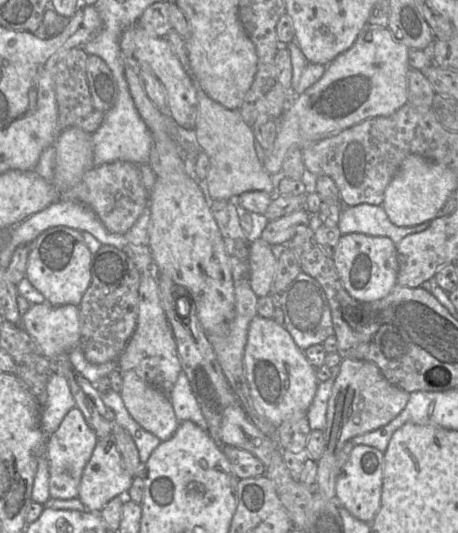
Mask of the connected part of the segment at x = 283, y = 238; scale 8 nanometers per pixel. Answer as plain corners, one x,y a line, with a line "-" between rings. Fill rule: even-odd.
300,209
269,221
261,233
261,238
270,245
286,244
293,238
298,226
309,225
310,214
307,210

